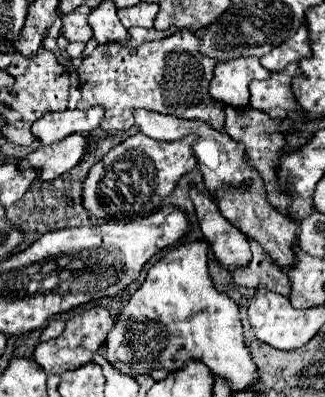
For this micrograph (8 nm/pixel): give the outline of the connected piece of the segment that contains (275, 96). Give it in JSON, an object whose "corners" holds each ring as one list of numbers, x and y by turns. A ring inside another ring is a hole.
{"corners":[[290,63,280,73,272,73,266,81,250,83,250,107,266,111,270,117,286,119,288,111,294,111,296,101,290,89,290,79,298,73,298,65]]}

